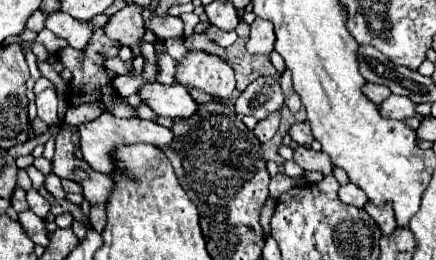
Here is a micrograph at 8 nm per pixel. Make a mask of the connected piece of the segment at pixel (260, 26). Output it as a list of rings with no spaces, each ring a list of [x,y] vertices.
[[[256,18],[250,26],[250,38],[246,42],[246,48],[250,54],[264,54],[270,56],[274,50],[274,30],[270,22]]]

